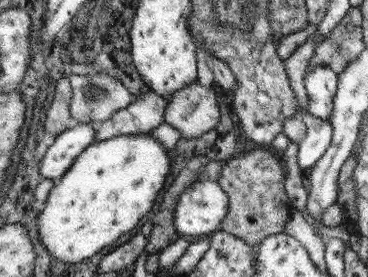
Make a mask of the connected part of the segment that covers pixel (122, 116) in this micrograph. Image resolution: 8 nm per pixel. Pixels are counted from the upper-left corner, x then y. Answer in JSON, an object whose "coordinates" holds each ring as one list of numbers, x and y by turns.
{"coordinates":[[145,88,139,96,133,96,133,102,123,110,115,110,105,122,97,126,95,142,111,140,117,136,129,134,149,134,159,124,165,122,165,108,169,104,167,96,157,94,155,90]]}

